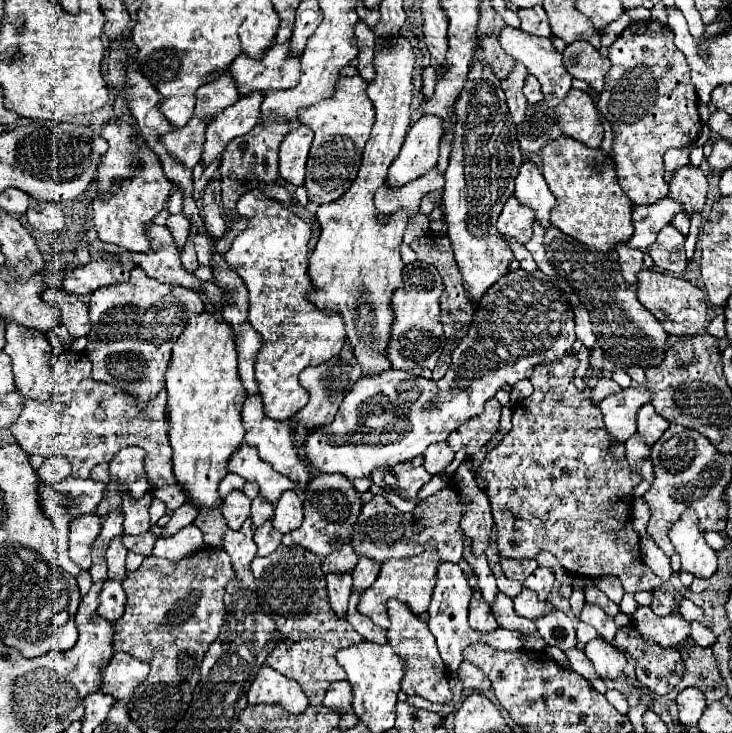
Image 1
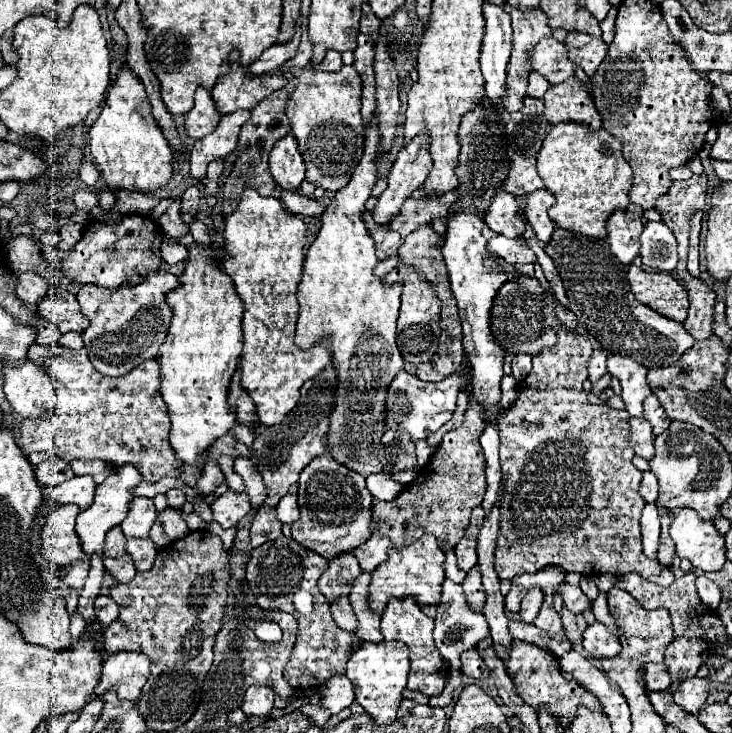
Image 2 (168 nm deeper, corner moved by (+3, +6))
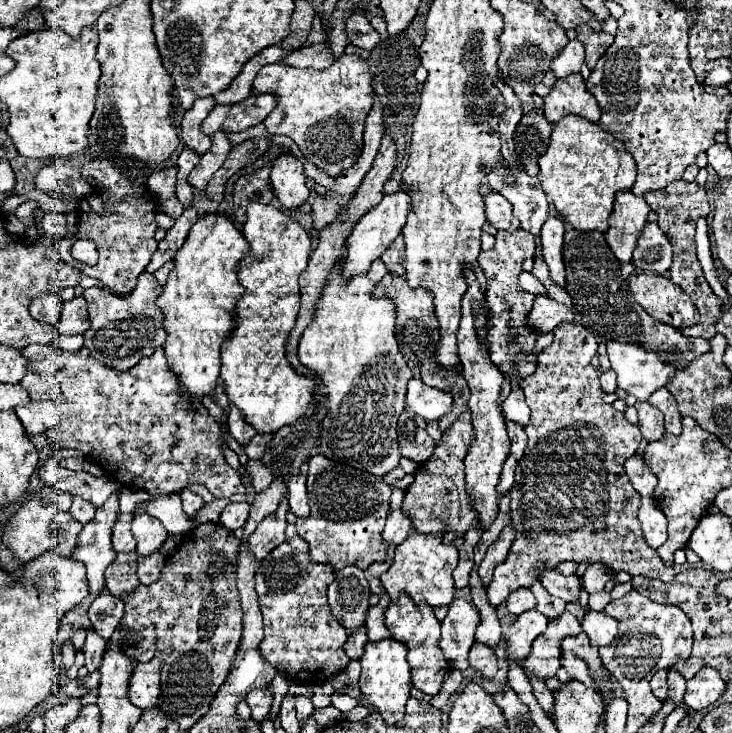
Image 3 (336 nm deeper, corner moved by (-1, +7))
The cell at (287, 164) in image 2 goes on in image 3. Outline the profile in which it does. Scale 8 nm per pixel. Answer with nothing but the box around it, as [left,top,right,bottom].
[270,153,310,207]

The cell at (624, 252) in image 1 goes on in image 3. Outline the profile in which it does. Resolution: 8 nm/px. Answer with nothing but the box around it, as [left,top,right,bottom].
[606,191,648,263]

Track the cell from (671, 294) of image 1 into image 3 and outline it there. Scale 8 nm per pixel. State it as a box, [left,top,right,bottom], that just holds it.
[628,273,698,329]

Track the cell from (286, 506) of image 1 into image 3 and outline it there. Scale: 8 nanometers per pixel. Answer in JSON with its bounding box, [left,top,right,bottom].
[288,471,310,517]

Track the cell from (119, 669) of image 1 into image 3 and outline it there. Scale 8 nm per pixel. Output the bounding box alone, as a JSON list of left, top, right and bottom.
[128,659,160,709]

